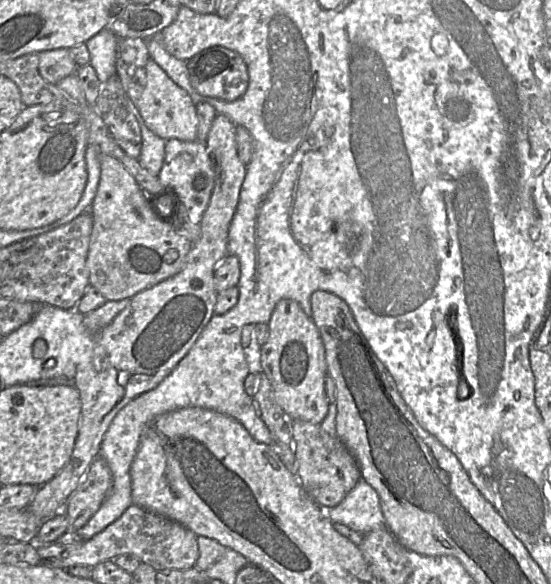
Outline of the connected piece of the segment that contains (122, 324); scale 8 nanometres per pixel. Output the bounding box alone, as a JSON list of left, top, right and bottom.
[26,114,247,521]

